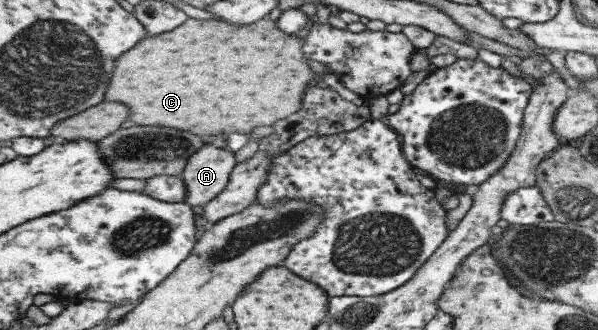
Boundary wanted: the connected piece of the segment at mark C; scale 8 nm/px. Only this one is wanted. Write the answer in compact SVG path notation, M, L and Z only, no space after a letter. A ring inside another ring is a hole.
M189 19L171 33L157 37L146 37L143 43L118 59L111 77L107 101L77 113L61 121L51 129L50 134L66 140L89 140L100 142L105 137L119 131L121 125L129 119L137 125L161 125L187 129L197 135L217 135L217 133L251 133L257 127L273 125L295 111L301 109L301 99L315 79L315 71L309 67L303 53L305 38L287 35L279 29L277 21L263 19L253 25L233 25L225 20L199 21Z

